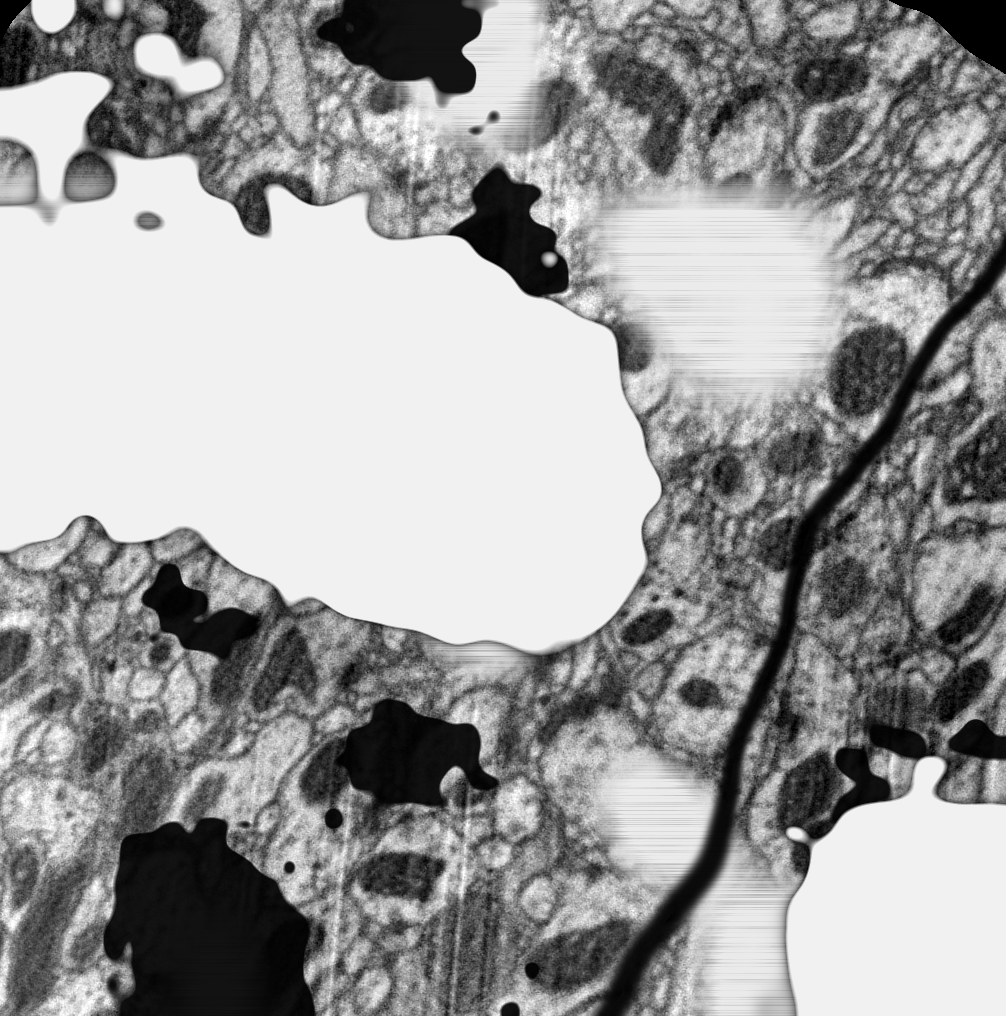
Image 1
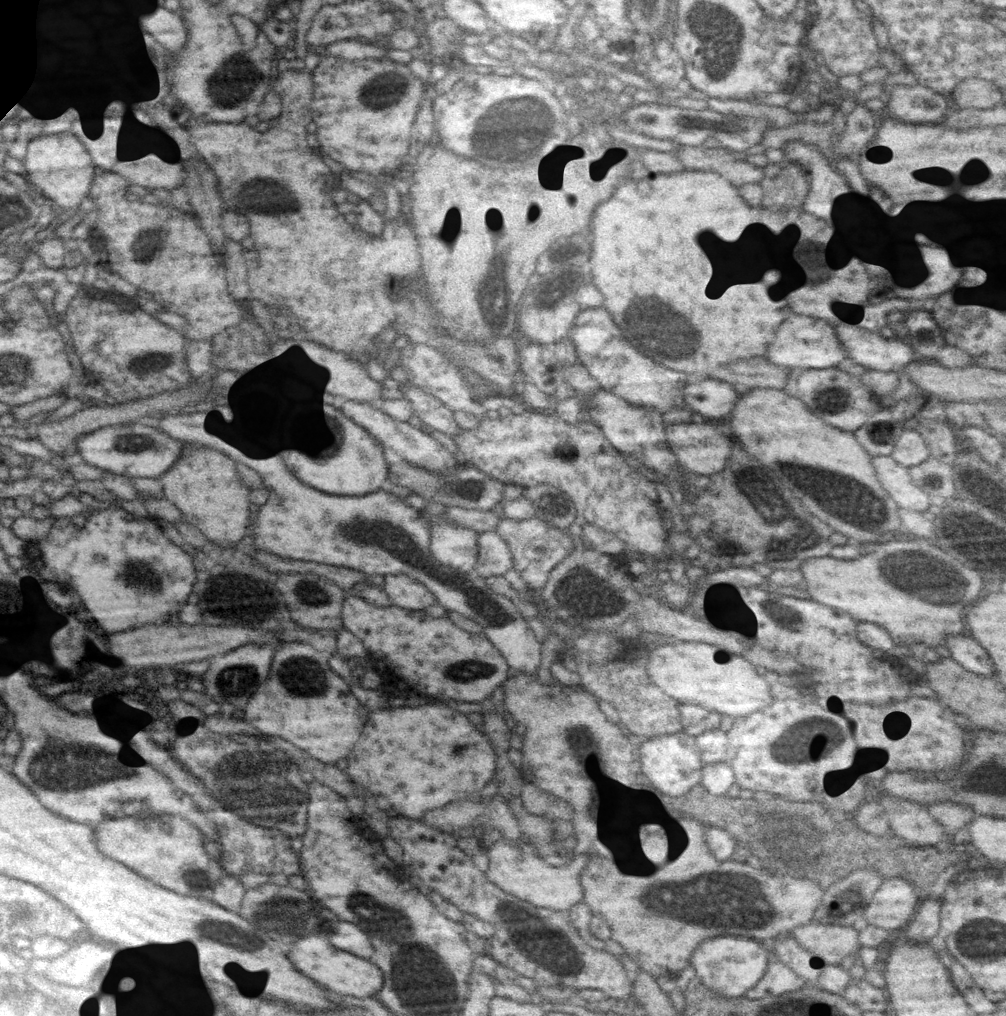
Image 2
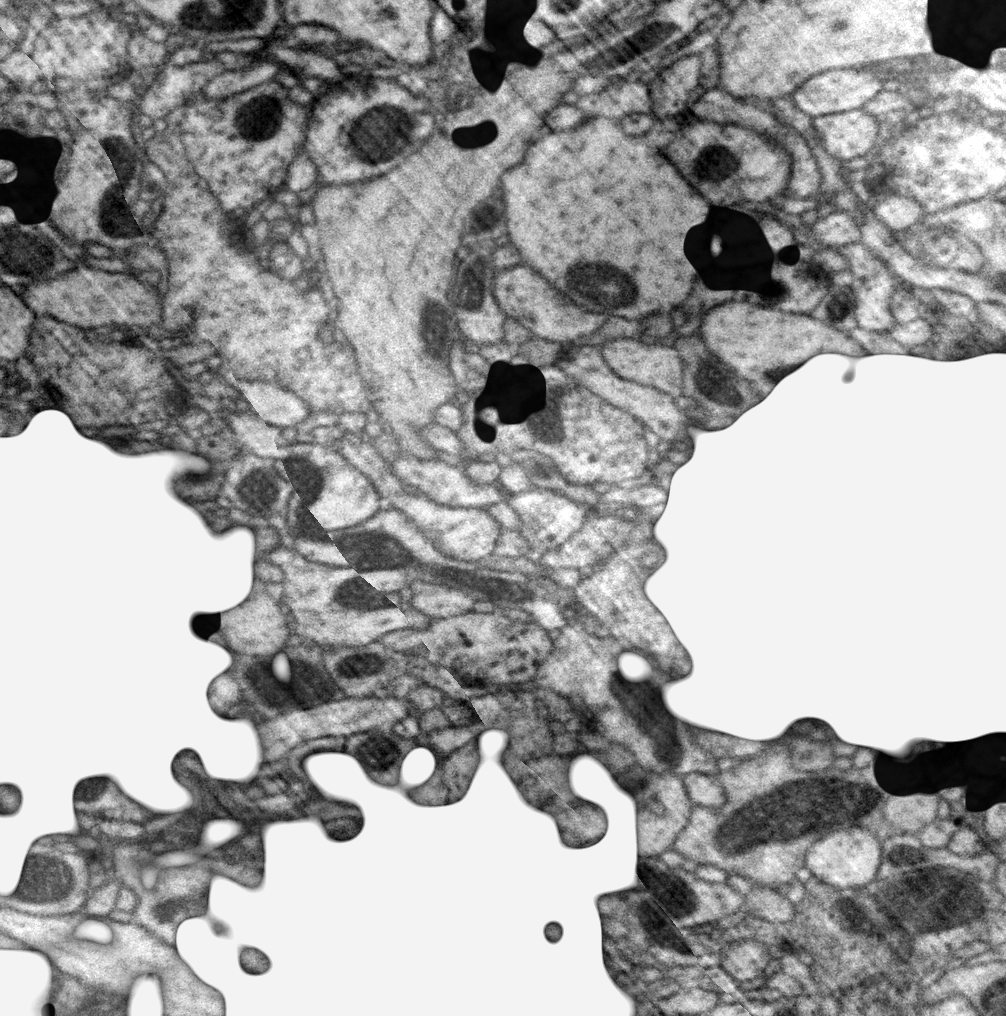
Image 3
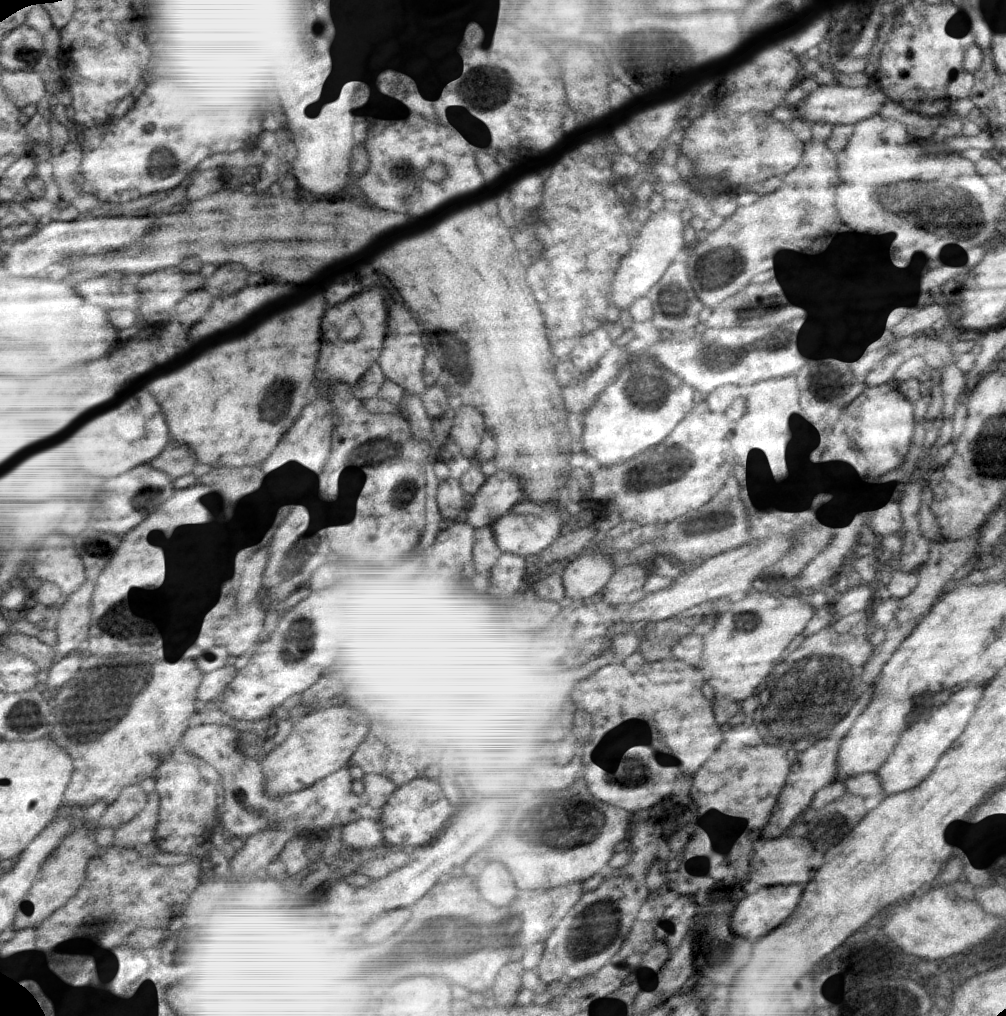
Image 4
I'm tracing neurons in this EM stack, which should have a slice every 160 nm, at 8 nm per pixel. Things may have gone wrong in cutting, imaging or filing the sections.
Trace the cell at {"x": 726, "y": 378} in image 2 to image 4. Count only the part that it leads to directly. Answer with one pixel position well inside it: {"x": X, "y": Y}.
{"x": 177, "y": 459}

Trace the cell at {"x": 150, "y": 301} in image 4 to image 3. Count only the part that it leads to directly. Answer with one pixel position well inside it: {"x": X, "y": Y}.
{"x": 621, "y": 97}

